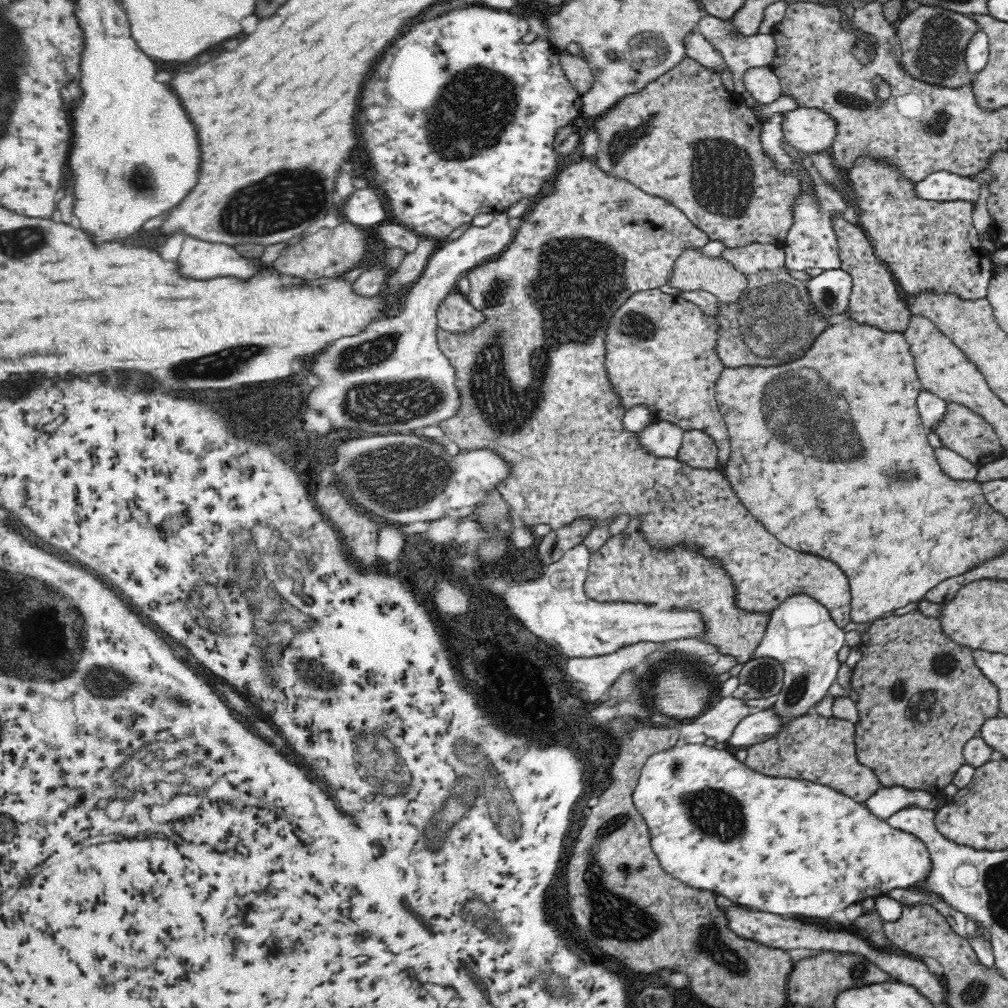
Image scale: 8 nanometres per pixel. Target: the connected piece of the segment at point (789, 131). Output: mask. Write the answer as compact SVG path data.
M800 106L795 111L786 112L784 120L785 140L801 152L818 153L831 149L838 136L838 123L830 113L816 107Z

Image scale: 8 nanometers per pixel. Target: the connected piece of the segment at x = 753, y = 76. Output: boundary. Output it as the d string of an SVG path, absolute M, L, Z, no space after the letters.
M754 67L744 73L744 86L756 101L770 106L783 96L780 80L769 67Z

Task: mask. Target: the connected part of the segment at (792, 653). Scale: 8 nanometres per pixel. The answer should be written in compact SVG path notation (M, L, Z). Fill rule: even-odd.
M794 593L772 612L766 634L755 648L751 660L775 660L785 674L784 688L772 707L781 717L796 718L830 696L828 690L838 680L842 663L838 652L844 648L844 631L835 623L830 611L806 593Z

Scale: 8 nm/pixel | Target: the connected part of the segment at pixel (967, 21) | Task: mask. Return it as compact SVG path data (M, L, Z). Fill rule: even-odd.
M920 4L894 23L897 40L902 48L900 60L910 75L928 83L946 88L959 88L973 80L966 67L966 48L970 40L982 32L982 25L976 19L938 5Z

